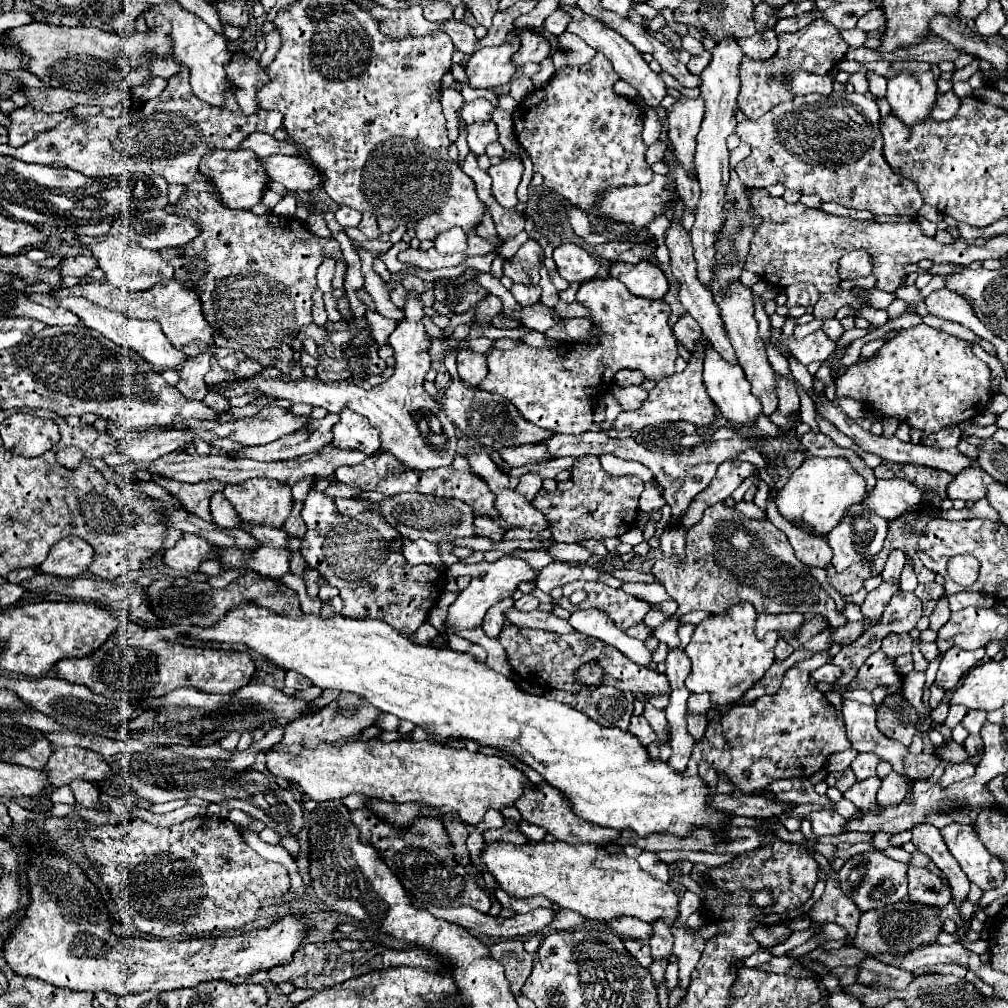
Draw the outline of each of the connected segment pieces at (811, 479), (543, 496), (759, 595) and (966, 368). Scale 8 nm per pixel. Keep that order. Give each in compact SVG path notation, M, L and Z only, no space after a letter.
M809 456L801 468L797 468L787 486L777 494L777 508L785 520L805 520L813 526L813 532L829 534L837 522L845 516L847 508L859 504L865 498L865 478L847 462L847 458L815 458Z
M585 456L577 460L577 470L571 474L573 488L561 492L547 492L541 488L533 498L537 510L549 518L549 528L555 542L577 542L577 540L603 540L625 534L637 518L637 502L643 492L643 482L637 476L611 476L607 474L597 456Z
M717 504L705 510L703 520L699 522L699 526L693 526L693 530L689 530L685 540L687 540L687 546L685 546L687 558L681 566L677 566L675 562L657 560L651 568L655 578L665 586L667 594L671 594L671 598L679 604L679 610L673 615L673 618L656 628L652 634L659 642L666 643L669 649L677 648L680 645L677 627L678 618L681 615L693 612L693 610L725 614L731 606L741 604L741 602L751 602L757 612L769 612L769 614L785 614L785 612L821 614L829 618L833 628L847 624L847 618L837 614L833 598L809 574L809 566L797 560L787 536L781 530L777 530L769 520L751 520L751 518L745 518L743 514L737 514L735 508L725 508L723 504Z
M919 324L909 330L899 330L873 358L851 366L835 384L839 398L857 398L875 414L893 414L929 436L945 426L957 426L981 414L991 400L989 378L989 366L971 352L969 342Z

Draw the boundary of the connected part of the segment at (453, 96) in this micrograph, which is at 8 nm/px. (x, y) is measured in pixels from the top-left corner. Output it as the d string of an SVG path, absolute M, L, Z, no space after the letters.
M450 87L441 92L440 102L446 119L448 138L455 144L459 136L457 112L463 105L464 98L460 91Z

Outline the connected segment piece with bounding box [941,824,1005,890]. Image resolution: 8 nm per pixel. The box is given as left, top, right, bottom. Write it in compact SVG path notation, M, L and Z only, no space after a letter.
M949 824L941 828L941 836L949 852L955 856L961 870L967 874L967 878L973 884L977 884L981 890L991 890L991 884L989 884L991 878L999 886L1003 884L1005 880L1003 862L983 846L973 826Z

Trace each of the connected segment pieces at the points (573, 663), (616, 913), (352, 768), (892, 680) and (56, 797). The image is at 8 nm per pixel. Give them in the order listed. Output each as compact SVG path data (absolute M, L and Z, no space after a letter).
M513 624L505 626L499 636L501 646L507 652L509 664L515 670L517 676L529 682L529 678L543 686L543 688L555 688L555 690L567 690L567 692L579 692L589 690L593 686L585 686L577 680L577 670L587 662L597 662L603 668L603 684L615 686L619 690L629 692L655 692L655 694L669 694L669 682L665 674L659 674L657 670L649 670L645 666L637 666L631 662L625 654L621 654L617 648L609 646L607 642L587 636L587 634L553 634L545 630L529 630L529 628L517 628Z
M493 842L485 844L481 860L507 894L517 898L543 894L557 906L575 910L587 920L609 922L631 916L643 922L657 922L663 918L663 922L673 928L679 918L679 896L673 884L643 872L637 860L627 858L623 852L611 854L597 844L541 842L515 846Z
M379 740L329 746L323 744L317 750L303 750L299 756L287 756L273 752L267 756L267 770L273 776L287 778L303 788L303 792L315 800L341 800L349 794L363 794L387 802L423 802L429 806L449 806L471 826L483 820L489 808L501 810L515 804L525 784L531 784L523 772L511 766L505 758L483 756L466 748L455 750L448 745L427 740L397 740L383 744Z
M881 650L871 654L869 660L865 660L865 664L861 666L857 676L845 690L857 690L857 688L875 690L877 686L885 686L887 696L901 694L901 686L903 686L903 676L897 672L895 660L881 654Z
M63 786L63 788L59 788L59 790L55 790L53 794L51 794L51 800L57 804L57 802L61 802L61 804L75 804L75 796L73 796L73 792L71 792L71 788L69 786Z

